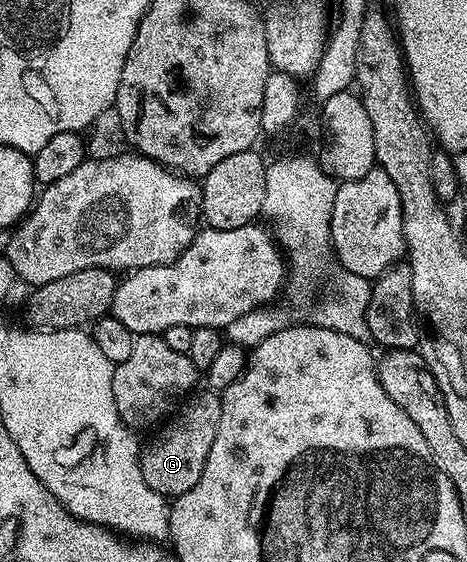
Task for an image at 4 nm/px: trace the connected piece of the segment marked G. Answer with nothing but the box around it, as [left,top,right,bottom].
[141,391,221,498]

